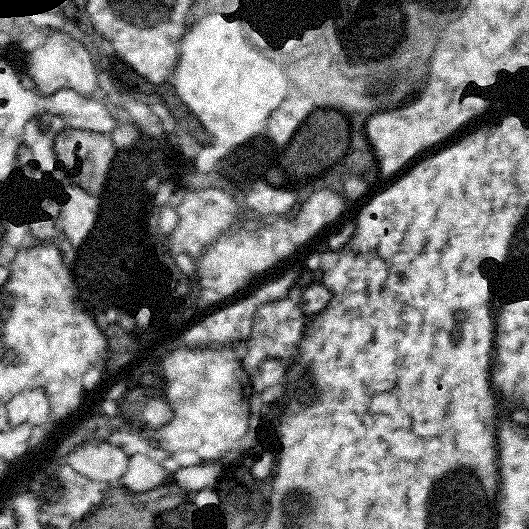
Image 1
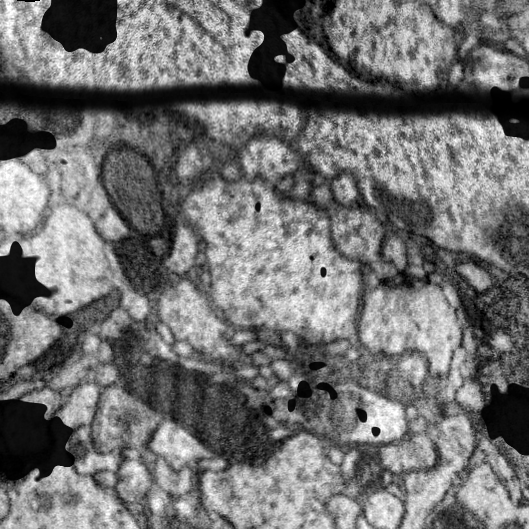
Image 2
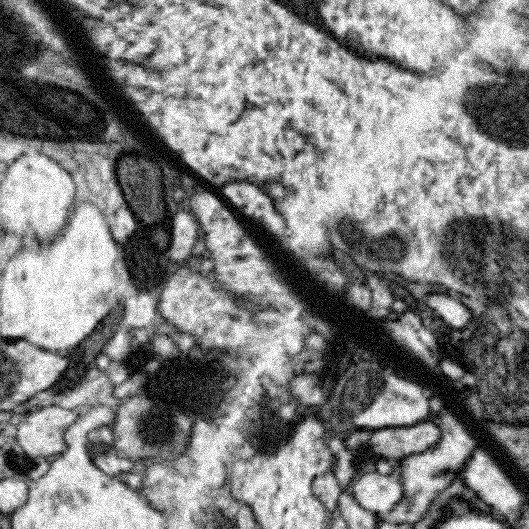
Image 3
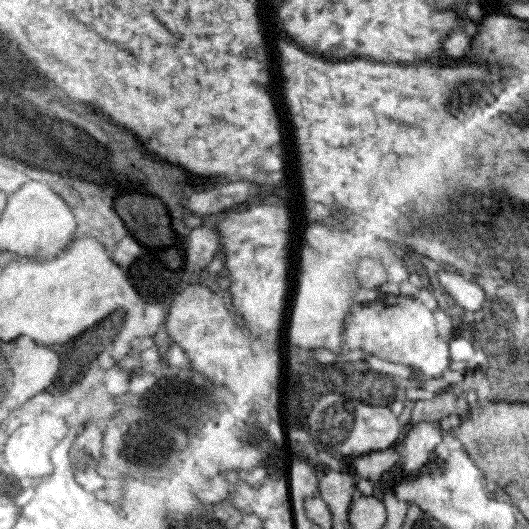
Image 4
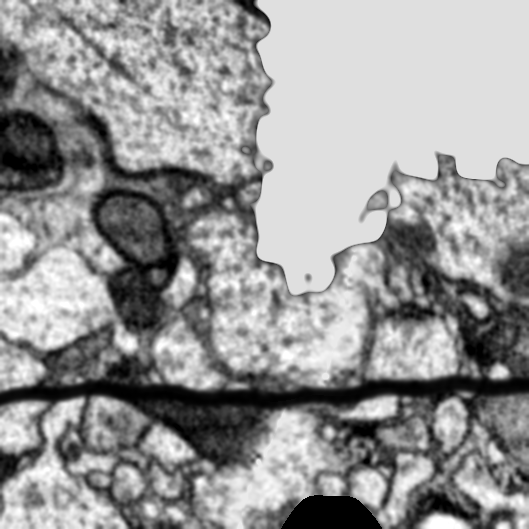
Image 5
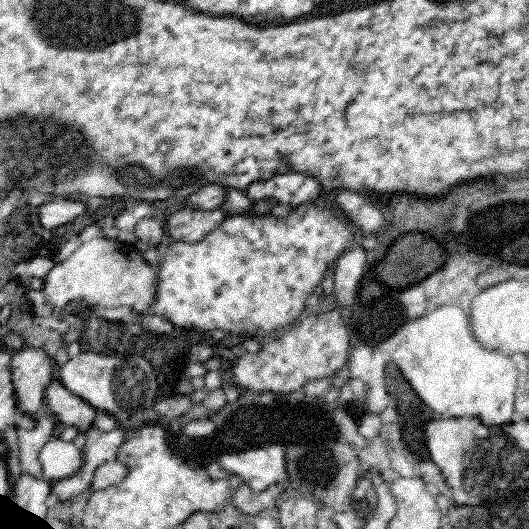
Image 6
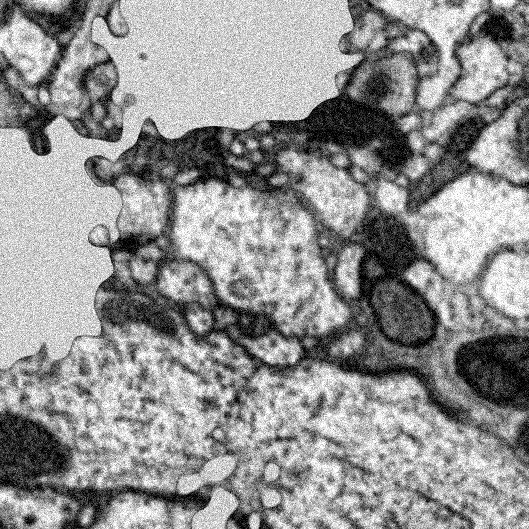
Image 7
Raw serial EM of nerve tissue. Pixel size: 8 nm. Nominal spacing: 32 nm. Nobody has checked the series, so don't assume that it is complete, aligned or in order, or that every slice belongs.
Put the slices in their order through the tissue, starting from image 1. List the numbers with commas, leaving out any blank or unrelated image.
1, 5, 2, 7, 3, 6, 4

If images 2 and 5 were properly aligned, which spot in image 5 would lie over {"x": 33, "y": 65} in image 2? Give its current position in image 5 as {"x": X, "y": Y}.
{"x": 21, "y": 38}

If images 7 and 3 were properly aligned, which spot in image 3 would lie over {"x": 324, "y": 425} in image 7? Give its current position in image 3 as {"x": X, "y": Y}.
{"x": 212, "y": 118}

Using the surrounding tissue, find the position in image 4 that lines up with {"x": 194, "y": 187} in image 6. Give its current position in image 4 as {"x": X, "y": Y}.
{"x": 337, "y": 231}

